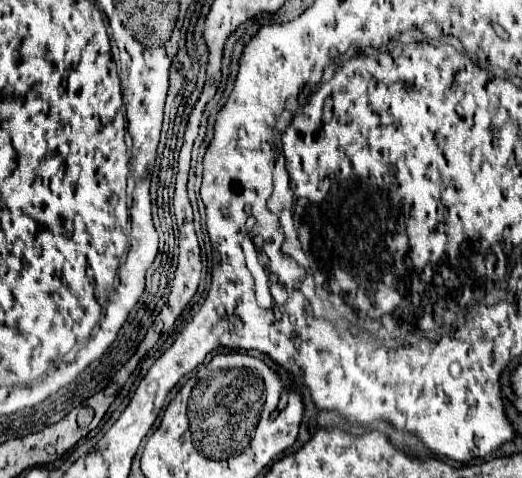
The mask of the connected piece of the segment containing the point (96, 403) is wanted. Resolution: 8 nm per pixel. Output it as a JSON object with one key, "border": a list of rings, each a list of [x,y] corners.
{"border":[[[94,395],[94,397],[92,397],[90,401],[86,401],[86,403],[88,403],[88,405],[92,405],[92,407],[96,409],[96,417],[94,417],[94,421],[90,423],[90,429],[94,429],[94,427],[100,423],[100,419],[104,417],[104,413],[106,413],[106,409],[108,409],[108,407],[106,407],[106,403],[108,403],[108,401],[104,401],[104,397]]]}

